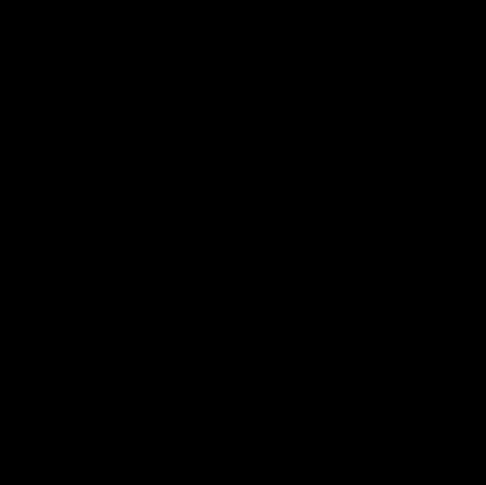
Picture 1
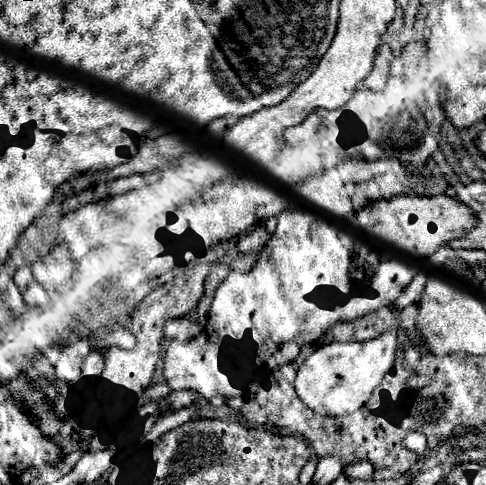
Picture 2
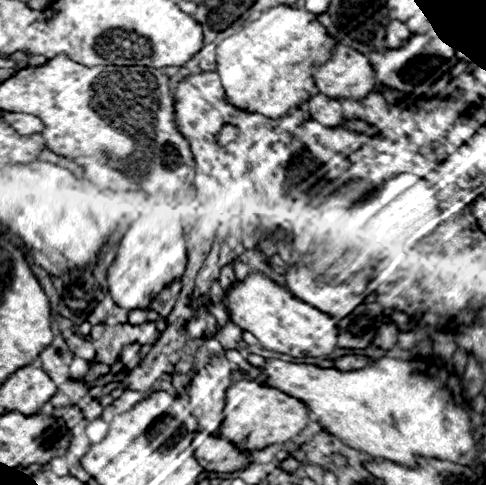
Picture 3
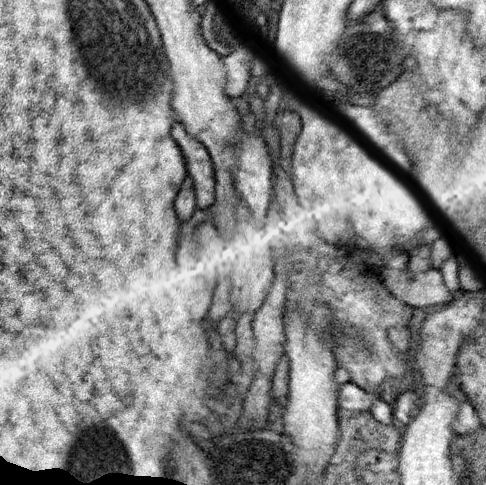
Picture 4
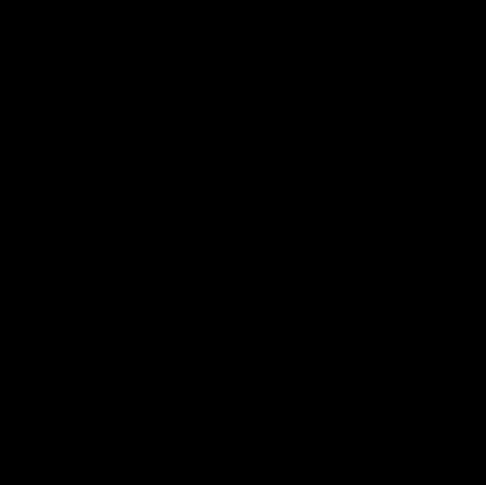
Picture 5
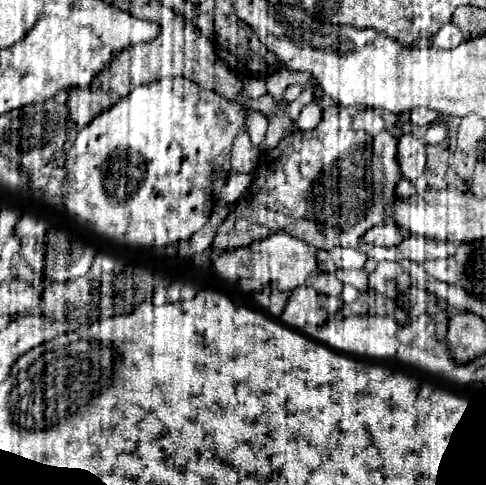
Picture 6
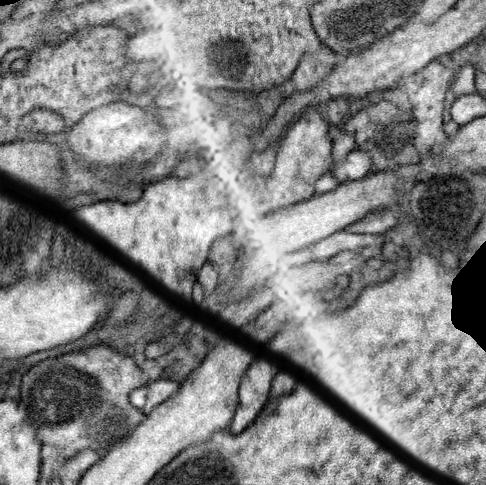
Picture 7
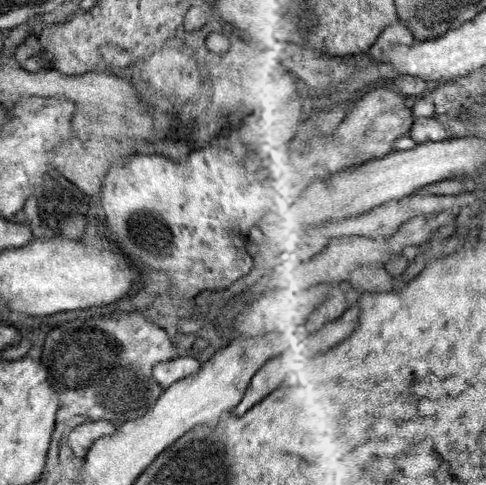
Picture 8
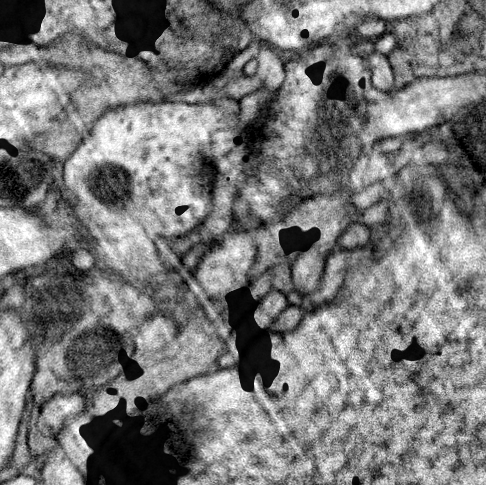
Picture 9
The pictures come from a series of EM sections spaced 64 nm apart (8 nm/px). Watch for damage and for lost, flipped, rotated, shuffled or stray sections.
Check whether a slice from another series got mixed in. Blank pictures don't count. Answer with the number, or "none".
3

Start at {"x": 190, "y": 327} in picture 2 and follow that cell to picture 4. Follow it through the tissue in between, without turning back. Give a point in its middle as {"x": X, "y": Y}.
{"x": 399, "y": 337}

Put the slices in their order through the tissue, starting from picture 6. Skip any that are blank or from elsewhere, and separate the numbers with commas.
6, 9, 4, 8, 7, 2

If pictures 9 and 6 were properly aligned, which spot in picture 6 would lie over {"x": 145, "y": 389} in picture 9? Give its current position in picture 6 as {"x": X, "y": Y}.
{"x": 96, "y": 306}

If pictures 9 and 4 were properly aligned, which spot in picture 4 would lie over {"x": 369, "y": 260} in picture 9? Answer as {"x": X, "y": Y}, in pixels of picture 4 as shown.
{"x": 195, "y": 312}

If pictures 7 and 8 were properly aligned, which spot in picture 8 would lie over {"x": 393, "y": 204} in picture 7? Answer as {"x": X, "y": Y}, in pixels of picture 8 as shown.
{"x": 473, "y": 170}

